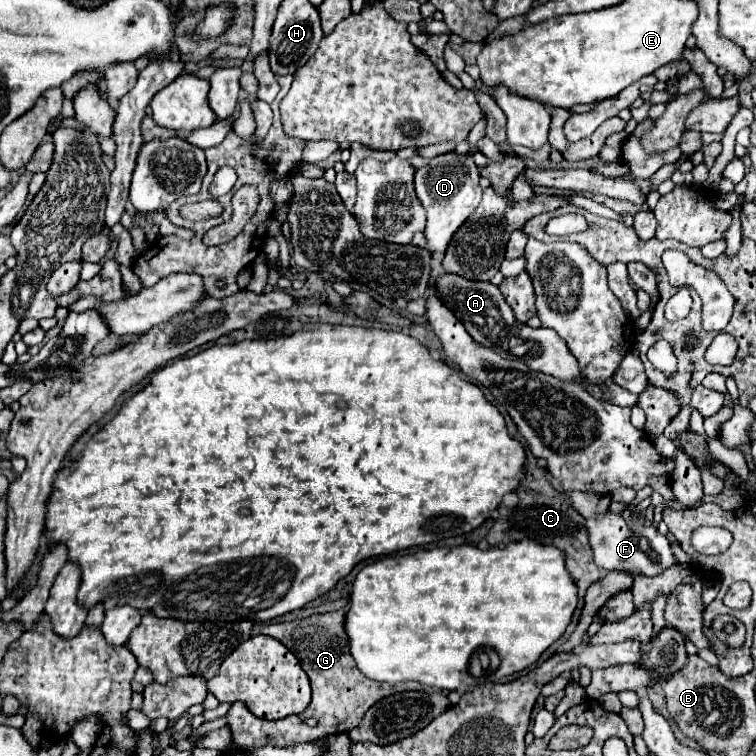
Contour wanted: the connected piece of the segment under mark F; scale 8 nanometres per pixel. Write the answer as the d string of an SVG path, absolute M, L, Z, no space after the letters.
M610 510L596 518L586 518L584 526L588 530L588 540L594 552L594 562L598 568L606 572L618 570L632 576L642 574L642 576L652 578L668 570L670 566L678 564L666 536L662 536L654 526L634 526L634 524L630 526L620 514L614 514Z

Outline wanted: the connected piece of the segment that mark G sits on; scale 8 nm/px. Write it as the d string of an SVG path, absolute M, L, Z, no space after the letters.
M342 608L336 612L318 614L318 616L310 616L310 618L302 618L302 620L294 620L294 622L264 624L260 628L262 634L278 638L282 644L286 644L288 650L294 652L296 658L300 660L302 670L308 674L310 686L312 686L312 702L300 714L300 718L306 720L306 718L314 716L318 720L318 724L314 728L316 738L352 730L354 726L360 724L366 710L384 696L404 692L404 690L424 690L424 686L418 682L380 684L380 682L366 678L358 670L358 666L350 654L350 644L348 644L346 630L344 630L344 618L346 618L346 610Z

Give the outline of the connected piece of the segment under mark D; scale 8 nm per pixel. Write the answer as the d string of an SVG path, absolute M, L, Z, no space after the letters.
M442 154L430 160L426 168L416 170L414 174L414 190L420 200L420 204L426 208L426 228L424 236L428 242L430 252L446 252L446 246L450 238L454 236L454 230L466 222L466 218L476 210L482 198L482 188L478 184L480 172L468 154Z

